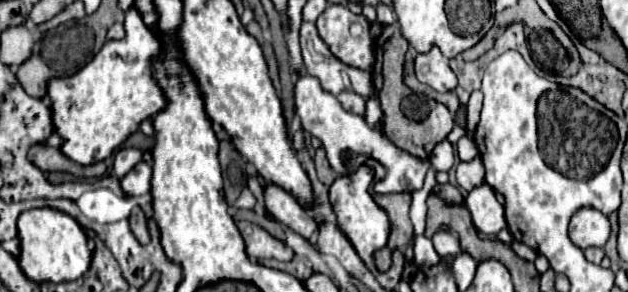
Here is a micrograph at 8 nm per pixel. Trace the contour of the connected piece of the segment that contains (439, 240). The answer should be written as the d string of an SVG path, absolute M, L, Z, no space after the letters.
M441 230L433 236L433 244L435 244L435 250L439 256L459 256L461 254L461 248L459 248L459 238L455 232L447 232L447 230Z

